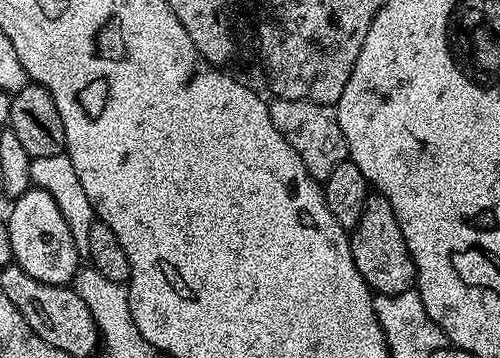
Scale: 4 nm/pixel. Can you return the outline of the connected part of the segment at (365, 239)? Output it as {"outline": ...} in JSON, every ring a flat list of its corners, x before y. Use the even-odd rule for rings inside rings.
{"outline":[[372,192,367,198,361,219,350,230,353,263,357,271,361,271,361,279,376,294,401,295,405,291,415,289,415,264,409,255,409,247,405,243,405,235,401,235,401,223,397,223,397,215,393,207,389,207,389,199]]}

